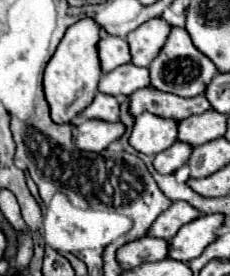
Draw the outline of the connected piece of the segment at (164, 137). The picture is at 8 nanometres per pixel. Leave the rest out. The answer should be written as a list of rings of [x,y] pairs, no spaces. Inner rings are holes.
[[[143,112],[135,118],[129,144],[141,154],[159,154],[177,142],[177,122]]]

